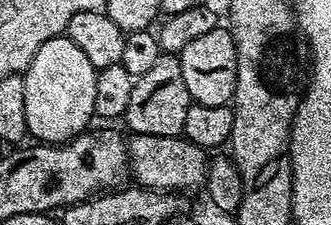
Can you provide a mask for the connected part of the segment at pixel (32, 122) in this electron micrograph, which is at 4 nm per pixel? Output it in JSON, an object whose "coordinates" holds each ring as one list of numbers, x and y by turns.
{"coordinates":[[68,36,47,40,23,71,28,137,41,144,60,144,86,133,88,122,95,118,97,72,87,55]]}

